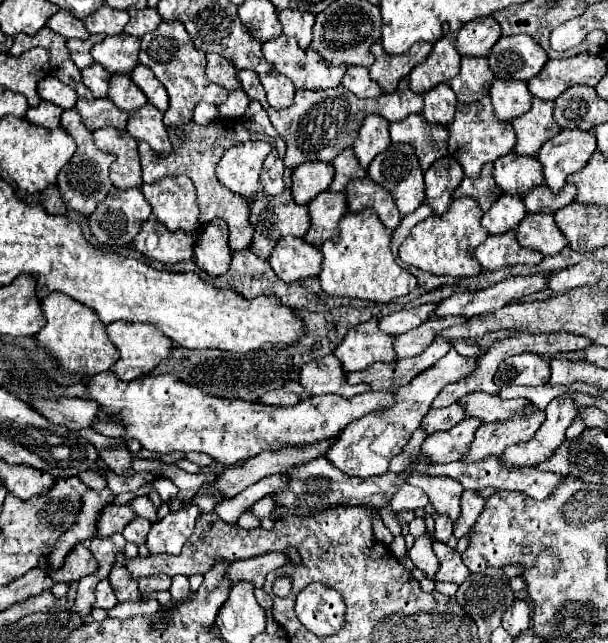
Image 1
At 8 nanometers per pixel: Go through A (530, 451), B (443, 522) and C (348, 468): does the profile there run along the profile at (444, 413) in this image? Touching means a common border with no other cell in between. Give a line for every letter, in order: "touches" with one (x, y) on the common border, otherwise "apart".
A: apart
B: apart
C: touches (425, 416)

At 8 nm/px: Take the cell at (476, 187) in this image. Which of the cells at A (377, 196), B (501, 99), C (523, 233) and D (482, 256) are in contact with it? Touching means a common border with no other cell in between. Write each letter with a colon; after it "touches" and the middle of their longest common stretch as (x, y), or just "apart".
A: apart
B: apart
C: apart
D: apart

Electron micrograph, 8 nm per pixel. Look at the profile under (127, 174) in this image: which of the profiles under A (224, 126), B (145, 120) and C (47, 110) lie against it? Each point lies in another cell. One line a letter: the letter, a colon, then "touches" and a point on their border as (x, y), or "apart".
A: touches (139, 162)
B: touches (131, 136)
C: apart

